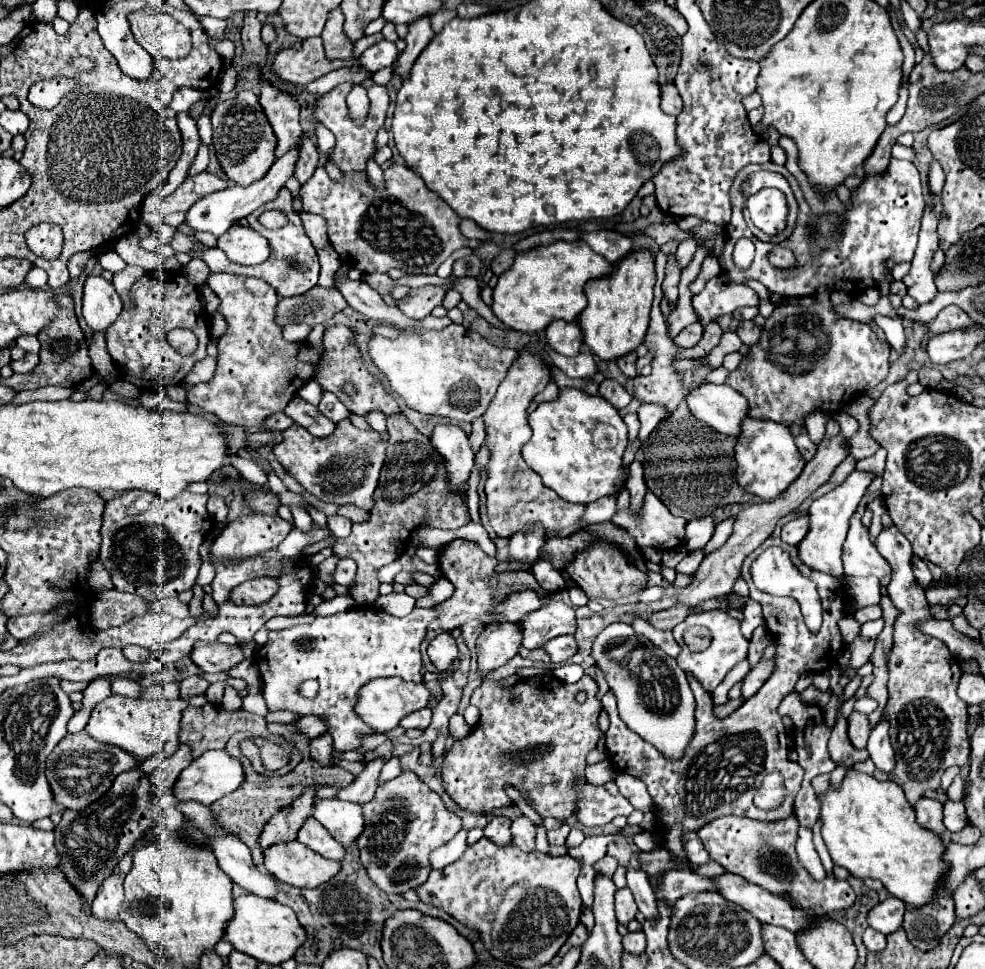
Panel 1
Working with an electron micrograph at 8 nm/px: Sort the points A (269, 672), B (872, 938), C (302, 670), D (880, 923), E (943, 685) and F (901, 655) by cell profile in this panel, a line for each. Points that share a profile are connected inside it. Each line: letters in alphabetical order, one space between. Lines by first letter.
A C
B
D
E F

